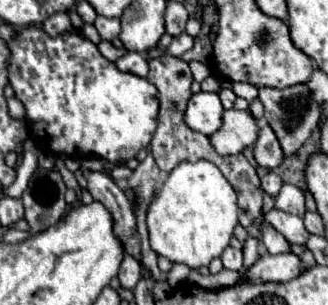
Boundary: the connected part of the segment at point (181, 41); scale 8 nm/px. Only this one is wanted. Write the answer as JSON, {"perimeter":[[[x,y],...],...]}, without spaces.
{"perimeter":[[[182,33],[182,35],[178,35],[178,37],[172,39],[172,43],[170,43],[170,47],[166,51],[152,49],[148,53],[148,59],[150,57],[158,57],[158,55],[174,55],[174,57],[180,57],[182,53],[186,53],[188,49],[192,49],[192,45],[194,45],[194,37],[190,37],[188,33]]]}

